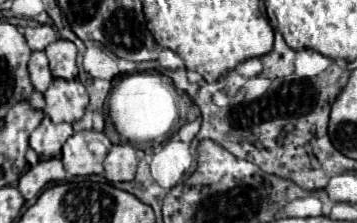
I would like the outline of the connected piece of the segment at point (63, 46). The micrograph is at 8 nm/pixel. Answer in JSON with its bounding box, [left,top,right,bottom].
[45,40,77,80]

